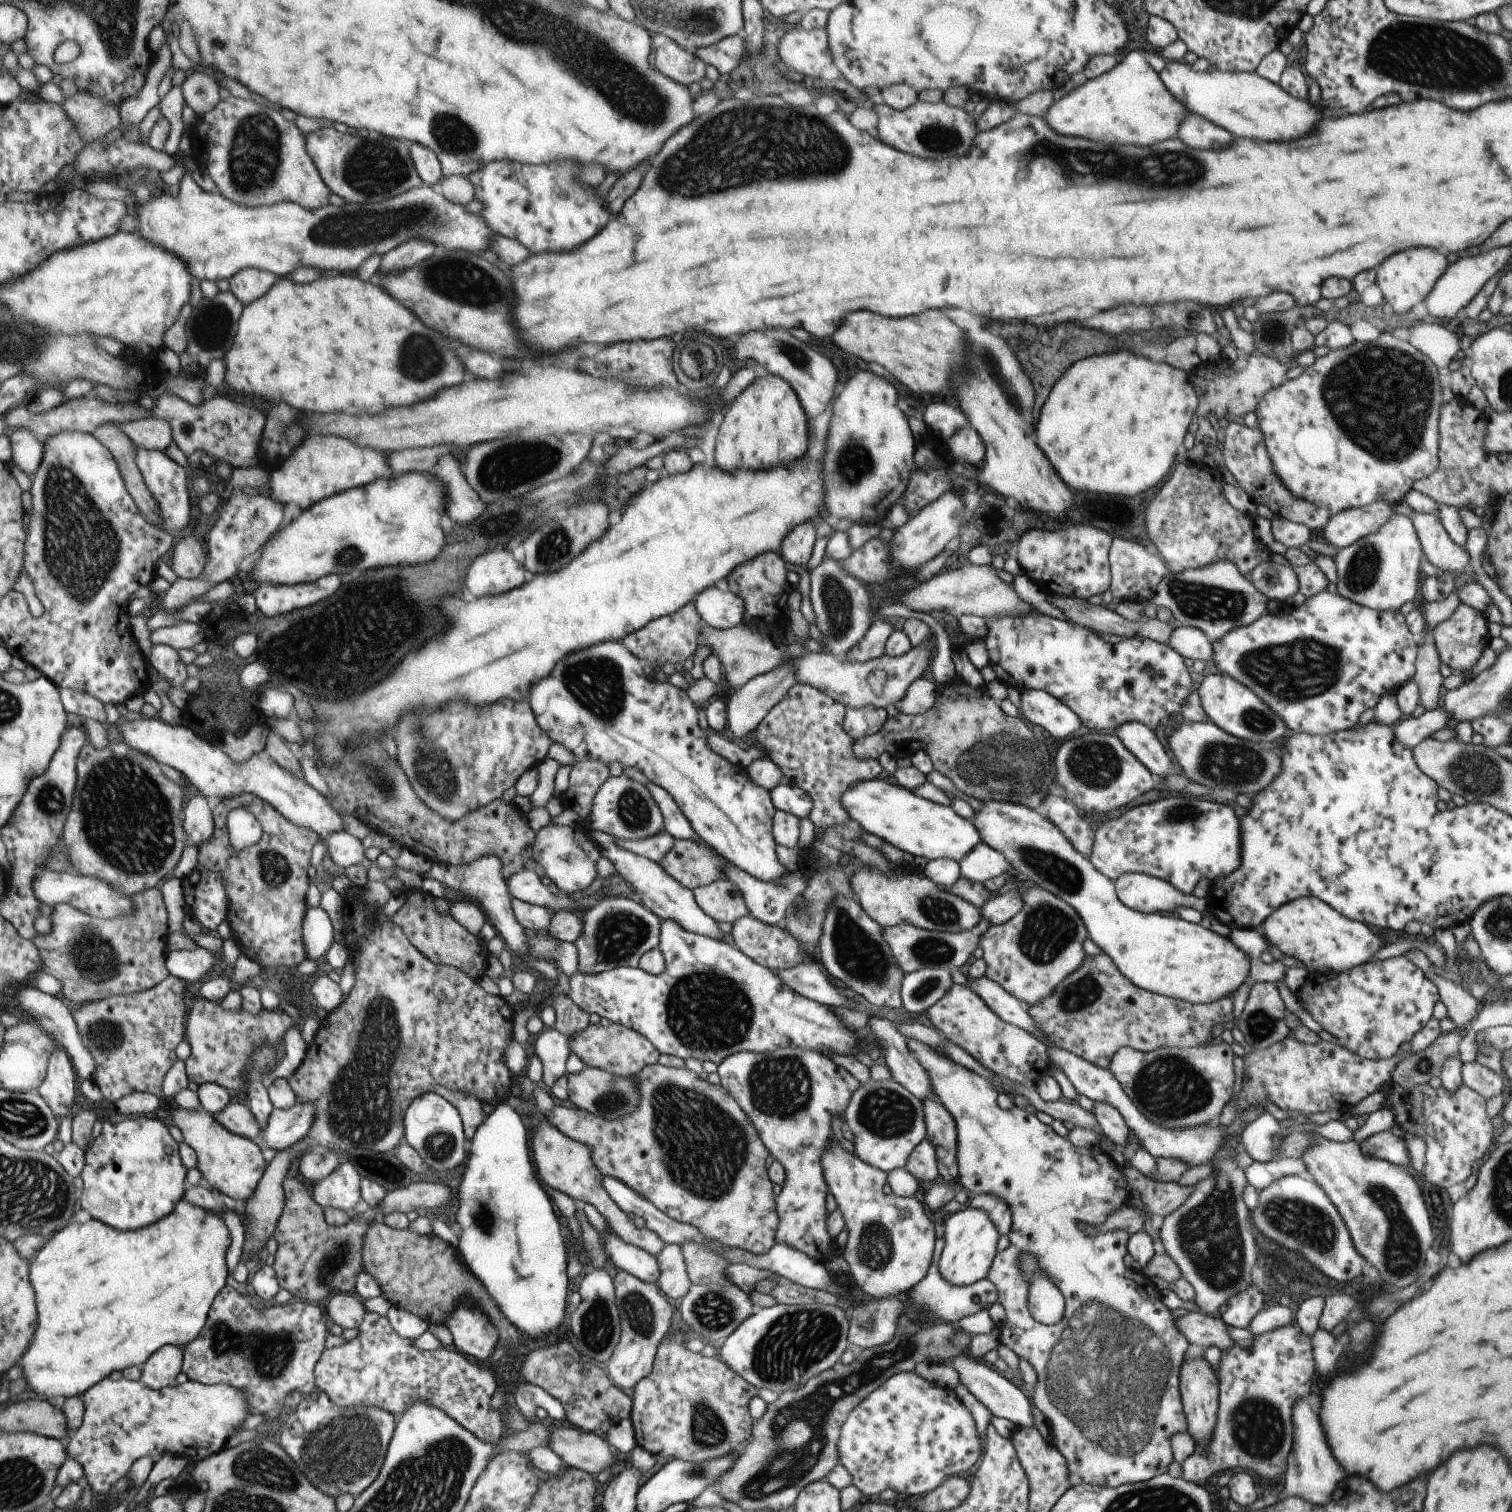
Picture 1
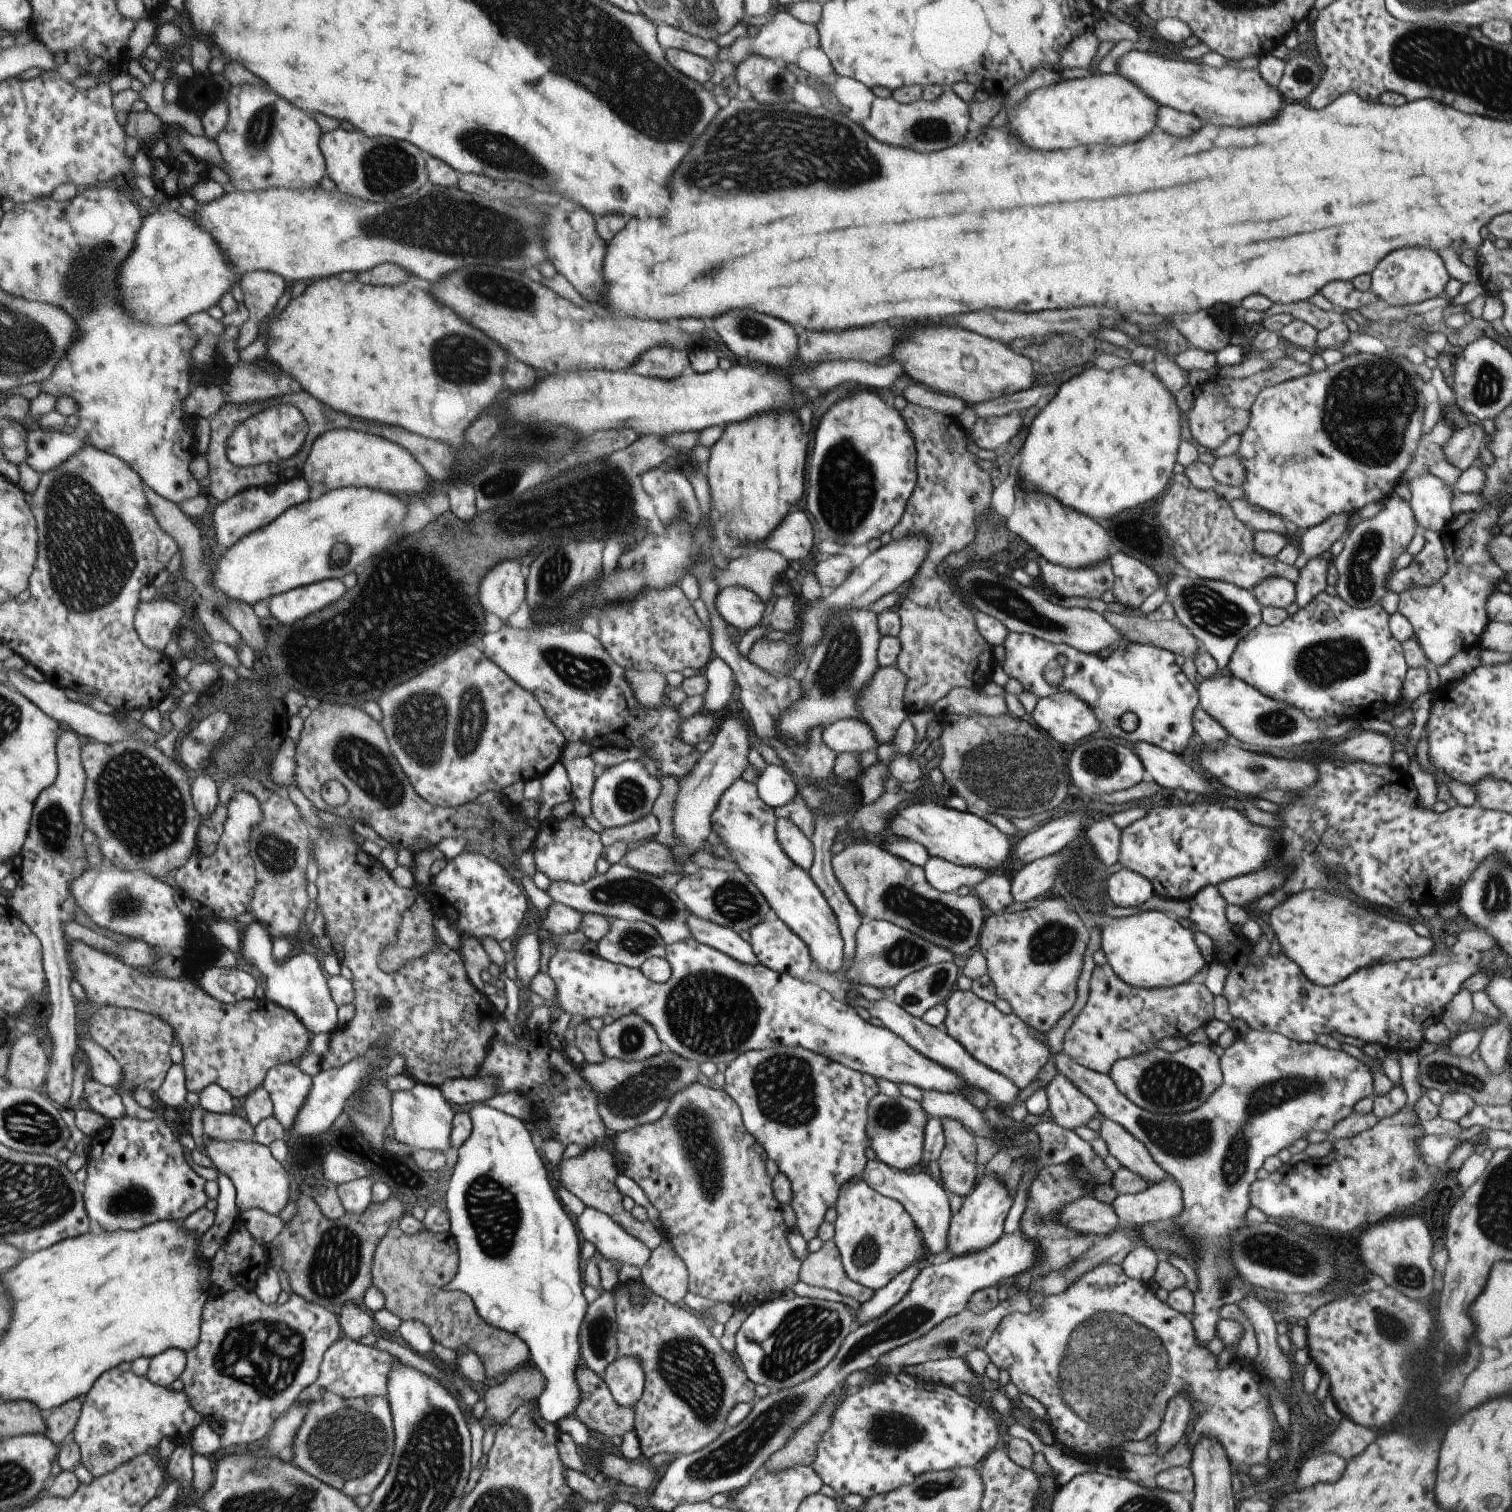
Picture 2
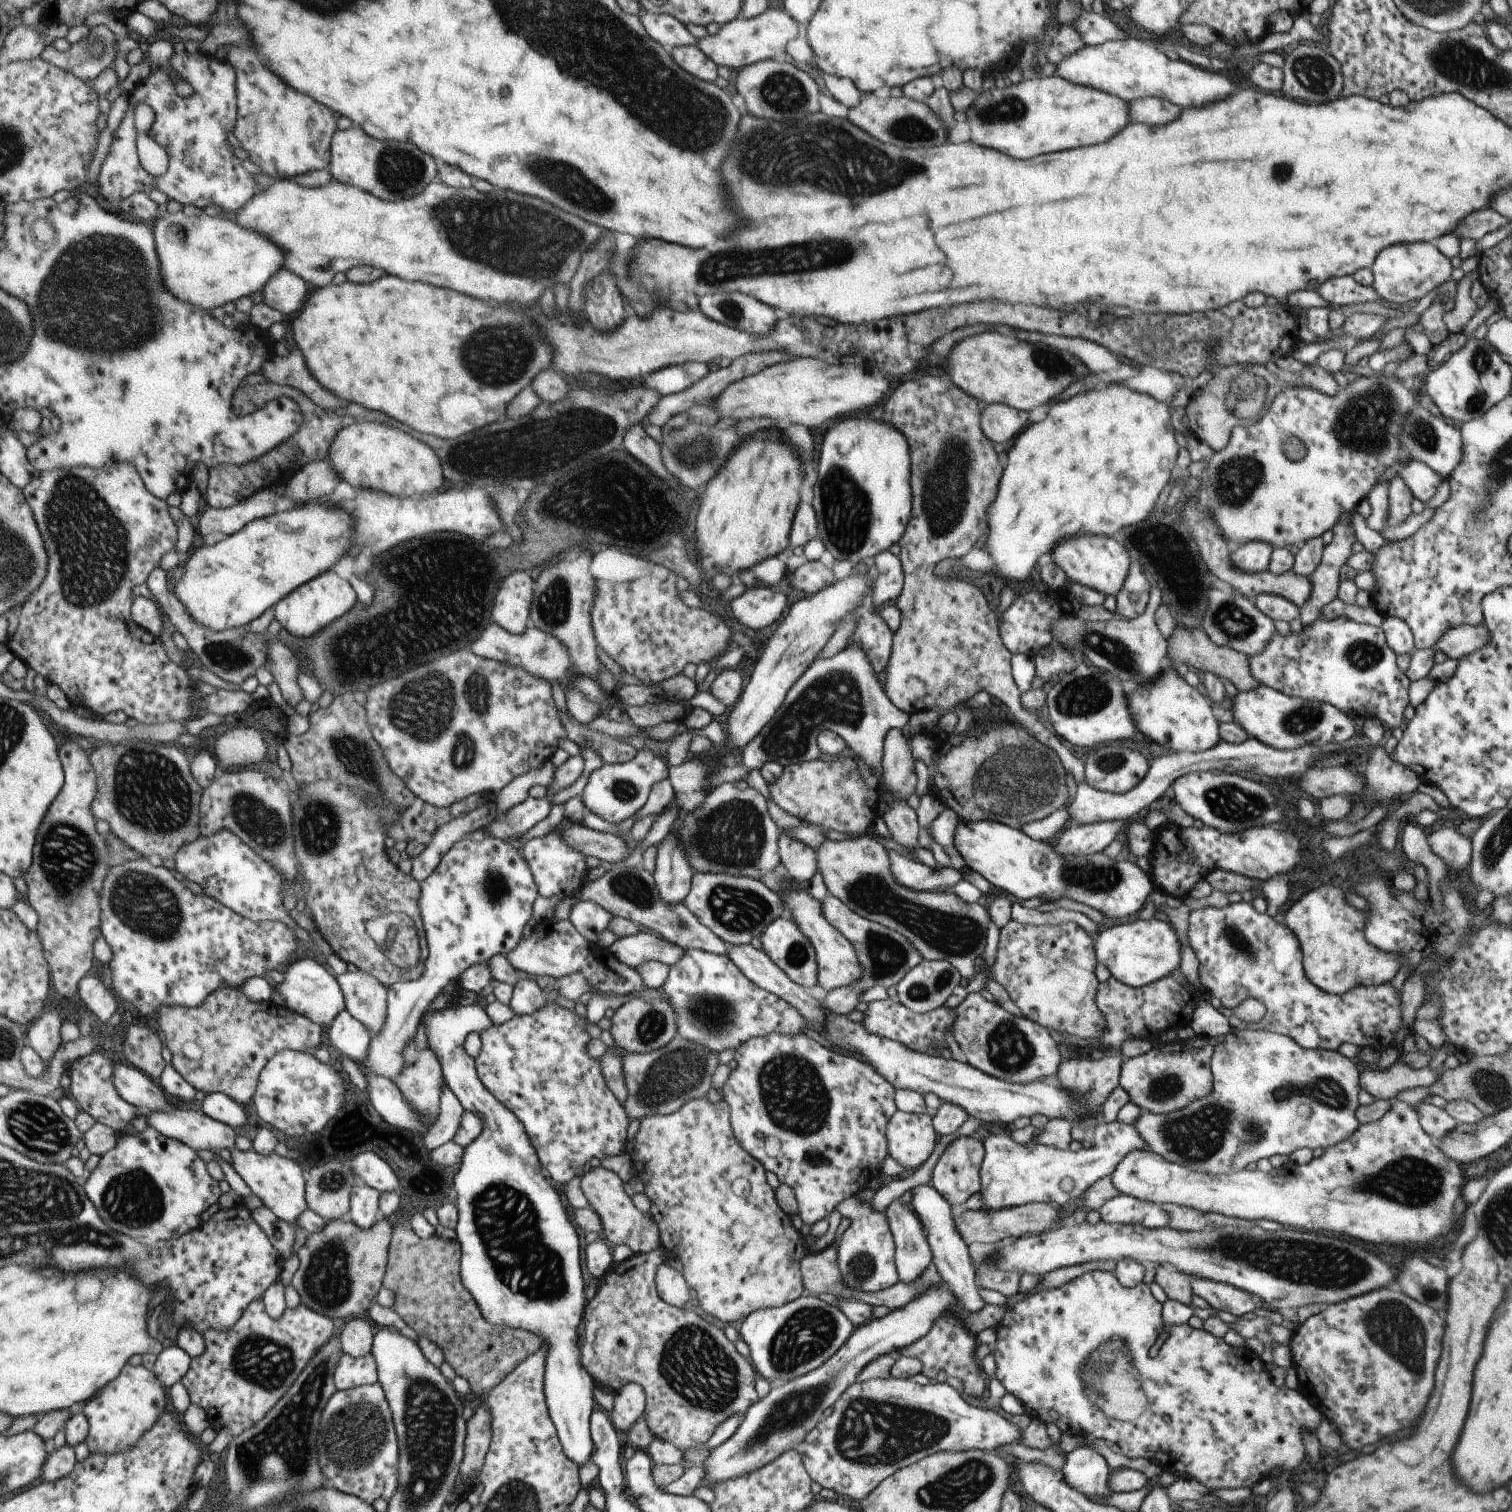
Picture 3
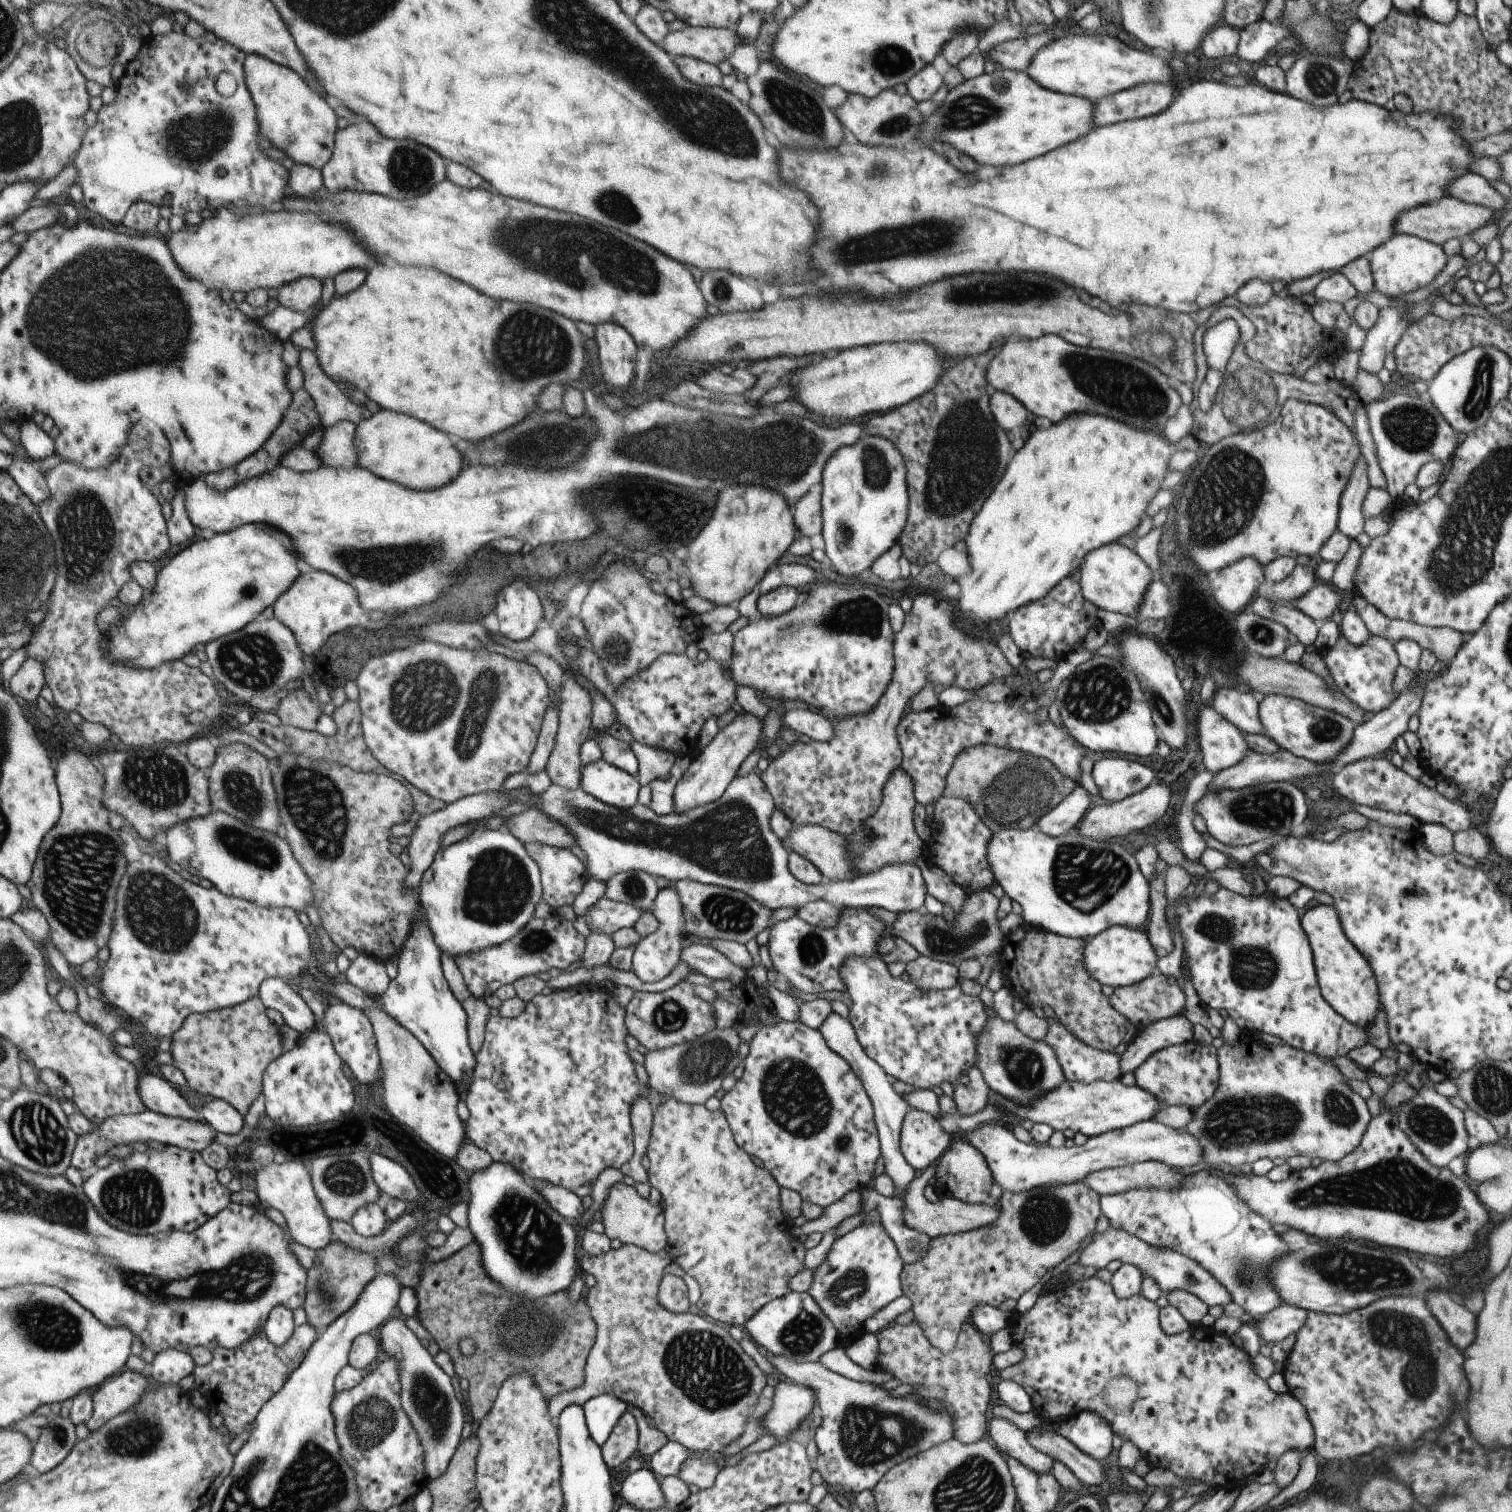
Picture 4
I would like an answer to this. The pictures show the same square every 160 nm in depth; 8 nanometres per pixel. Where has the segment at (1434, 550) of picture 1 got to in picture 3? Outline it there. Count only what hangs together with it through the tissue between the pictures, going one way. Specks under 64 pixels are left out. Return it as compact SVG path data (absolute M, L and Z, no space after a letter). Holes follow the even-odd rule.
M1411 461L1399 471L1399 476L1419 502L1427 502L1433 496L1437 484L1444 479L1421 461Z

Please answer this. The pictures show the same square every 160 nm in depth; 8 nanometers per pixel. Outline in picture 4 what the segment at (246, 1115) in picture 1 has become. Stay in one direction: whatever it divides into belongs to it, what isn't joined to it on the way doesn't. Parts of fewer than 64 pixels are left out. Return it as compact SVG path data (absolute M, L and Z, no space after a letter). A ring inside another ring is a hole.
M150 1109L139 1112L139 1114L115 1114L107 1120L103 1120L101 1124L93 1123L93 1130L89 1134L81 1134L77 1138L77 1144L75 1144L75 1150L71 1156L71 1166L75 1166L81 1171L87 1170L91 1166L95 1166L97 1158L111 1154L113 1148L129 1146L135 1142L147 1144L149 1140L160 1142L166 1146L177 1146L185 1148L185 1150L201 1152L215 1142L215 1133L213 1126L206 1121L197 1122L197 1120L187 1120L187 1118L173 1118Z

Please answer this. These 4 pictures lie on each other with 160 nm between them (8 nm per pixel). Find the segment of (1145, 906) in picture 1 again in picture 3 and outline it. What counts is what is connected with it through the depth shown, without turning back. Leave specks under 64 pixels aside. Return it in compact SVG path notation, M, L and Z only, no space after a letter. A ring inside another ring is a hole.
M959 820L955 834L953 834L952 847L961 856L969 870L977 872L989 883L991 888L995 887L1004 894L1011 894L1019 900L1037 898L1044 901L1042 904L1054 903L1056 900L1066 898L1082 903L1111 920L1138 914L1145 906L1153 889L1148 874L1146 871L1142 872L1137 863L1111 859L1102 852L1091 854L1091 856L1071 856L1071 854L1057 856L1053 850L1054 842L1033 840L1018 829L1010 828L999 822L991 822L991 820L977 822Z

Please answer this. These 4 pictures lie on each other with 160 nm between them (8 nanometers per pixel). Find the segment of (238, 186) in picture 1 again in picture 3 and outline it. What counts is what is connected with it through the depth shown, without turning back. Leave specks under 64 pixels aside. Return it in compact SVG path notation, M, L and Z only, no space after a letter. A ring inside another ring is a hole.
M235 46L229 52L229 61L239 76L239 110L233 133L259 171L275 179L286 179L309 173L309 170L327 169L330 166L329 138L335 130L331 112L311 98L291 92L255 52ZM241 64L245 64L245 68L241 68Z

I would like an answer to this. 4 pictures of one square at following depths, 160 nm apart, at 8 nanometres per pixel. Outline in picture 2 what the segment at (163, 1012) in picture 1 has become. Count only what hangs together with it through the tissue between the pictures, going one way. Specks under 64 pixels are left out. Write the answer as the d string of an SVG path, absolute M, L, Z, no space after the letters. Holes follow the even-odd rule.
M103 1005L91 1015L89 1023L90 1035L94 1042L113 1054L125 1070L125 1088L117 1088L116 1092L121 1094L125 1102L126 1113L131 1118L139 1118L139 1120L157 1118L155 1112L137 1104L133 1090L147 1088L156 1094L161 1089L169 1070L174 1066L170 1055L171 1048L177 1042L175 1030L155 1014L110 1005Z

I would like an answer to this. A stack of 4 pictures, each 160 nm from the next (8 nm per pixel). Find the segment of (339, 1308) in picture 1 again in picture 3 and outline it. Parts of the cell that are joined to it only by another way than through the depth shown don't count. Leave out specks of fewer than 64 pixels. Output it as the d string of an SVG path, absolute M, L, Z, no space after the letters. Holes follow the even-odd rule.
M352 1317L341 1323L342 1352L346 1353L347 1356L351 1356L351 1358L359 1358L359 1356L370 1353L373 1334L371 1326L358 1317Z

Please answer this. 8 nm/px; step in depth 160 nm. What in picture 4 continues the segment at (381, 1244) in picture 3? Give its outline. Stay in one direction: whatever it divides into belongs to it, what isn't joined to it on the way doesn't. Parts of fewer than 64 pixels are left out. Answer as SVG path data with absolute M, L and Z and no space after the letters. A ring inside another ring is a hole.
M333 1241L322 1251L315 1252L315 1262L307 1270L306 1299L303 1300L303 1311L307 1324L316 1331L323 1330L344 1314L359 1299L365 1284L379 1271L377 1258L367 1252L359 1252L343 1246L341 1242Z

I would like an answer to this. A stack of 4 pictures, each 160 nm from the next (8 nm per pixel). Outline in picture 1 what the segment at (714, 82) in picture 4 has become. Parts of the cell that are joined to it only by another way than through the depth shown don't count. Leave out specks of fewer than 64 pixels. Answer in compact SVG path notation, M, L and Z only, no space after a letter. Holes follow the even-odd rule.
M673 40L657 46L651 60L663 76L684 87L704 77L703 62Z

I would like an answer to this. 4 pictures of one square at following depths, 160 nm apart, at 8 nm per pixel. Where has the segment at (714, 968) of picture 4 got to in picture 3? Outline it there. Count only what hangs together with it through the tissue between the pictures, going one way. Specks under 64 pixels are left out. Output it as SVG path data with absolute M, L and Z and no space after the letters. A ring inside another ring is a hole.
M637 932L633 936L617 938L607 948L607 952L621 964L633 969L645 960L655 960L671 967L683 956L683 948L649 932Z

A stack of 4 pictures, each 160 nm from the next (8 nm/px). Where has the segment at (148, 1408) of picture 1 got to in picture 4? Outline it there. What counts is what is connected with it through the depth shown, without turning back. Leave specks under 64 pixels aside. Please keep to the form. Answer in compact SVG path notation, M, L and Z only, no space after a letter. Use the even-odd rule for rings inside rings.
M125 1370L107 1378L101 1386L93 1390L94 1414L86 1424L92 1432L97 1432L105 1422L137 1408L149 1388L149 1380L135 1372Z

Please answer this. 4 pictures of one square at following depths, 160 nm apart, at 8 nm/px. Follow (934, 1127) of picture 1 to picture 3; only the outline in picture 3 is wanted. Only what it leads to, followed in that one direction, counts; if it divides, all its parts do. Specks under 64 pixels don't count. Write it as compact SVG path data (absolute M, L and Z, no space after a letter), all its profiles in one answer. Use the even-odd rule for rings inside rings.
M957 1136L955 1140L949 1142L949 1145L943 1150L943 1154L939 1156L929 1185L953 1208L958 1209L973 1194L977 1194L981 1190L981 1178L979 1177L980 1165L984 1156L982 1142L975 1138Z

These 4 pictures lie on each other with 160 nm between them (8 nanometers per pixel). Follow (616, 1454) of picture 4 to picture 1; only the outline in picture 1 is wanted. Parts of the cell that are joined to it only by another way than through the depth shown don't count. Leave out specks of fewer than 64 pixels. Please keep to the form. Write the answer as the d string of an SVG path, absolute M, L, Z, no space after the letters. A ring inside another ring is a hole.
M620 1269L612 1277L612 1285L614 1301L620 1316L620 1337L611 1356L602 1367L613 1385L629 1393L639 1380L651 1372L656 1348L674 1326L676 1313L667 1297L654 1283L639 1280L631 1273Z

